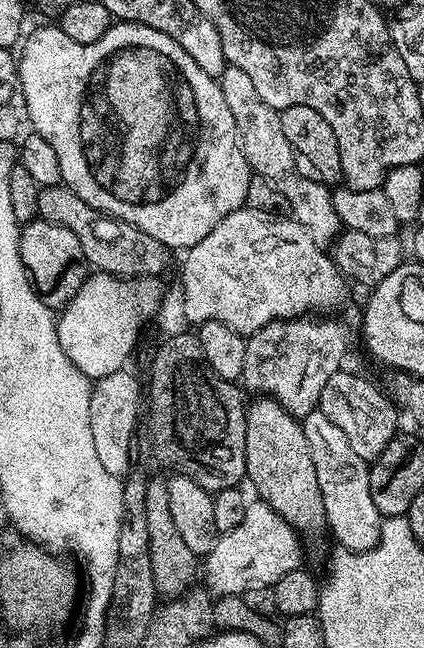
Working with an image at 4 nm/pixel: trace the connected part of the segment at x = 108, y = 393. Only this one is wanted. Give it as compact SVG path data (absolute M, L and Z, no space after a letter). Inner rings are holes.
M121 370L114 374L106 374L101 380L92 384L90 394L90 430L94 437L94 451L98 453L98 462L110 474L124 478L129 475L128 467L132 464L132 439L136 436L136 423L142 416L142 384L128 373Z

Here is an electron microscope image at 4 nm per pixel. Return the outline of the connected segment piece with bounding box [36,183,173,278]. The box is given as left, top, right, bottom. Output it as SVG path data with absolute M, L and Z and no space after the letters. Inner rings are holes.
M63 183L41 188L36 211L39 219L66 226L66 230L70 230L74 238L78 238L78 246L82 246L82 254L89 265L93 269L109 272L112 276L163 277L168 263L172 260L173 253L165 244L158 242L158 238L150 238L146 230L138 230L138 226L82 202L82 198L78 198L78 194L74 194L74 190L70 190Z

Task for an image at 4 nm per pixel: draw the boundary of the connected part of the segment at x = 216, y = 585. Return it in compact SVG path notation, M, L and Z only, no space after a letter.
M249 503L246 518L234 530L217 535L214 550L202 560L202 584L213 597L238 596L256 585L274 585L282 574L301 567L304 561L302 537L270 506Z

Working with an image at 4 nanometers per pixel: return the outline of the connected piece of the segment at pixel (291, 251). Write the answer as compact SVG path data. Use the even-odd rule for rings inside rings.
M247 206L239 208L226 214L183 256L180 288L184 291L184 316L193 326L207 320L226 322L230 330L247 338L275 320L331 313L328 311L344 300L344 273L291 218L271 216Z

